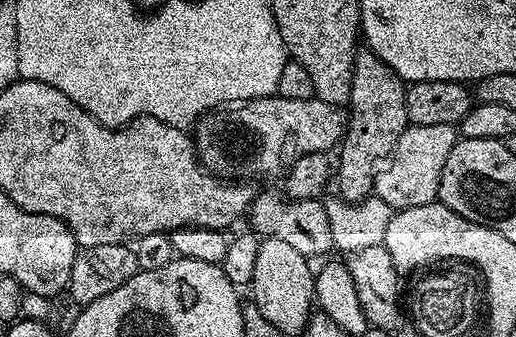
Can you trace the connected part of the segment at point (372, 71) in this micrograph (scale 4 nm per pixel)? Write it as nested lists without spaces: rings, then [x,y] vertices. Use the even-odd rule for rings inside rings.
[[[363,48],[356,53],[347,129],[343,132],[343,140],[337,150],[337,194],[343,201],[359,202],[363,198],[372,197],[376,174],[385,160],[391,157],[397,140],[409,125],[406,95],[407,86],[403,79],[397,77],[393,68],[385,65],[372,50]]]

